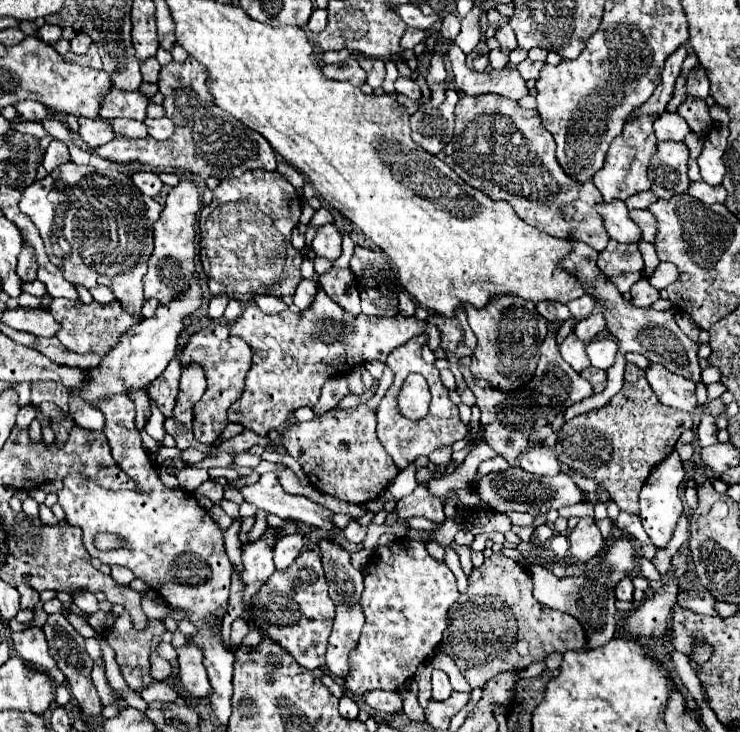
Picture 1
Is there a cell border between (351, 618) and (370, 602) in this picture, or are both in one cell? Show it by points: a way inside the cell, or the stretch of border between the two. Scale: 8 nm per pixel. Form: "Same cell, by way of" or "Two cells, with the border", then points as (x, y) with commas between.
Two cells, with the border (347, 673), (350, 652), (356, 647), (365, 624), (365, 616), (359, 605), (359, 599), (361, 599), (361, 593), (364, 589), (364, 573), (362, 571)

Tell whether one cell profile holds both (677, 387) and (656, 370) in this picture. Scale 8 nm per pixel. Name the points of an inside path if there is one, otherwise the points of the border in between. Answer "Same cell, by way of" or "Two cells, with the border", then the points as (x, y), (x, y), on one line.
Same cell, by way of (676, 385)

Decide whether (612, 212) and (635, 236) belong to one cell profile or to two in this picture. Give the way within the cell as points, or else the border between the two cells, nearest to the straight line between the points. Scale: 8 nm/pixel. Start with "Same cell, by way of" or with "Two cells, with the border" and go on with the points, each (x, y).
Same cell, by way of (623, 224)

